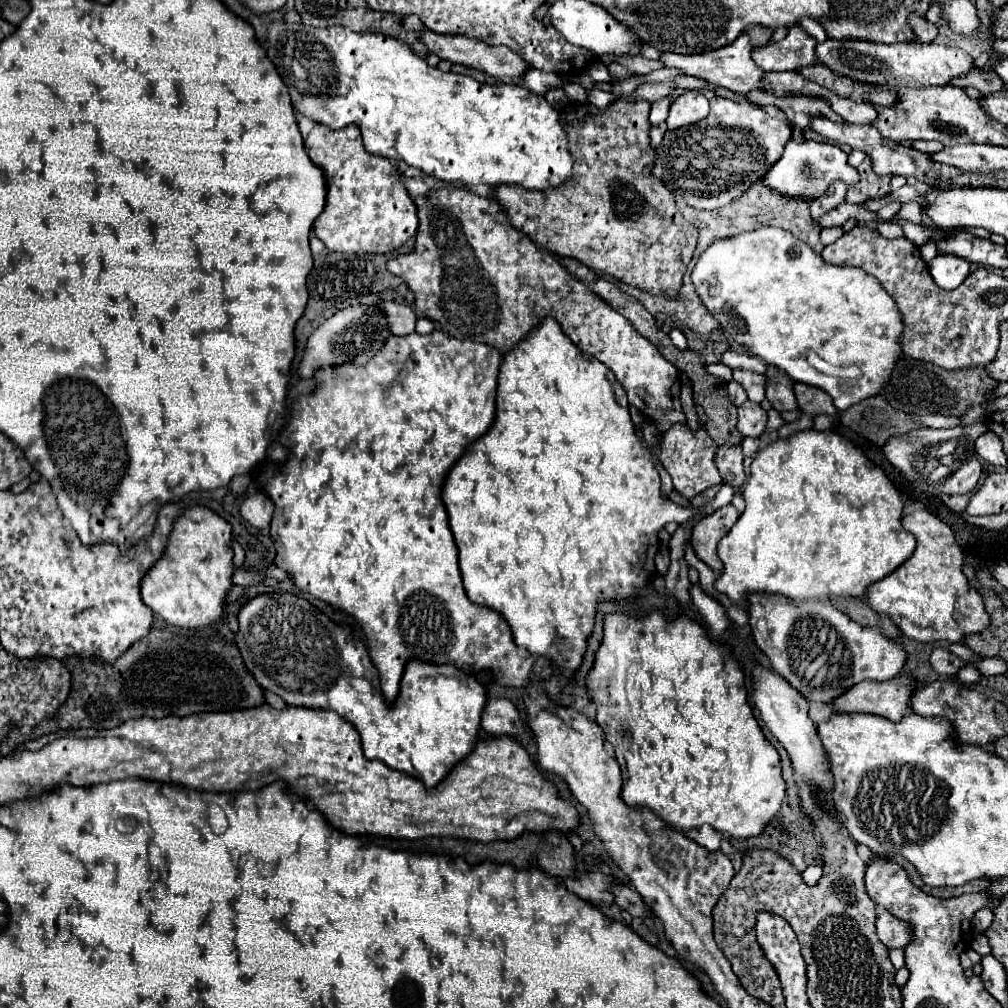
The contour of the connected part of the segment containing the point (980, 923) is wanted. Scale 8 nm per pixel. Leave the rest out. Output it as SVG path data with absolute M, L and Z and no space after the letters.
M983 907L973 915L971 925L973 925L973 929L977 933L985 933L985 929L991 925L991 921L993 921L993 911L989 907Z

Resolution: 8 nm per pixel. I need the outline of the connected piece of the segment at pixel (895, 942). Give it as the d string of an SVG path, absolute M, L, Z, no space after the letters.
M883 911L877 917L877 935L885 947L907 947L907 943L913 939L911 933L911 925L897 919L889 911Z

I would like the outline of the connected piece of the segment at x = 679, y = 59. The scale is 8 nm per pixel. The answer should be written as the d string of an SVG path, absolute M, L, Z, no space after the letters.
M747 33L739 35L739 39L735 39L735 43L719 49L719 51L709 51L709 53L682 55L676 53L663 53L661 61L665 63L665 67L675 67L675 69L681 69L685 71L687 75L693 75L693 77L699 77L711 85L719 85L719 87L725 87L733 93L739 93L739 95L747 95L749 91L753 89L759 89L763 91L765 85L763 85L763 77L765 77L765 71L761 67L755 65L755 61L751 59L751 43L749 43L749 37Z

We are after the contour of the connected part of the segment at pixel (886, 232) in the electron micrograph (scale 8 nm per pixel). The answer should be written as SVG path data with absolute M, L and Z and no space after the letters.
M881 223L879 227L879 233L883 235L883 237L887 237L887 239L895 239L895 237L901 237L901 225L895 225L895 223Z

